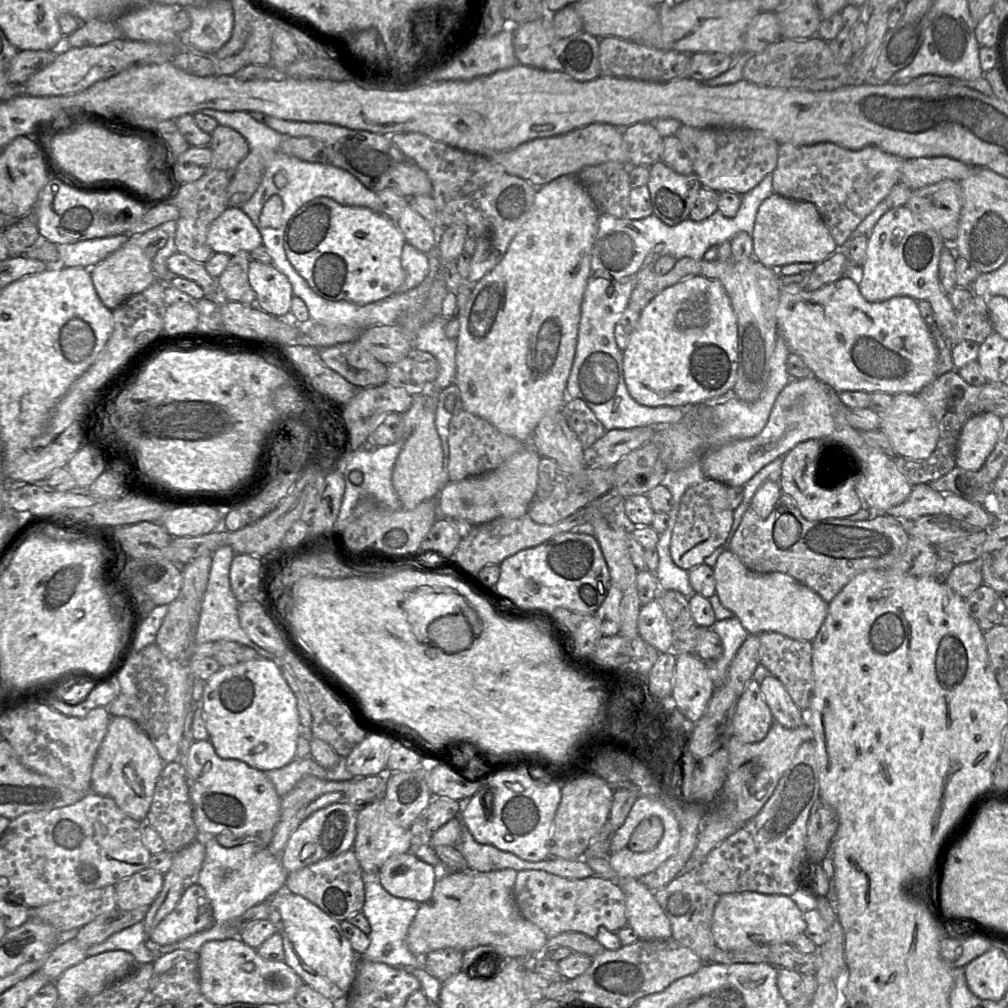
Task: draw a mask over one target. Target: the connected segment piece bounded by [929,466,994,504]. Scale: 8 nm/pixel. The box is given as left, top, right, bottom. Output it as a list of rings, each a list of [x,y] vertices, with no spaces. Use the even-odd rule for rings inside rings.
[[[955,467],[946,475],[929,484],[939,492],[953,493],[970,502],[983,504],[992,492],[994,481],[981,468],[976,471]]]

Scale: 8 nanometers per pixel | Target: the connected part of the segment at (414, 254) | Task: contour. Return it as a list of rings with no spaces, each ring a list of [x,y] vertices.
[[[407,242],[403,247],[401,263],[405,271],[405,281],[396,294],[405,293],[417,287],[430,272],[428,255]]]

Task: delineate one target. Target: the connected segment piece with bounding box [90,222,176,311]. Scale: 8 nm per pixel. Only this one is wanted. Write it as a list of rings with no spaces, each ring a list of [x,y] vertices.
[[[166,222],[144,234],[131,237],[121,248],[90,269],[94,288],[107,309],[115,310],[126,299],[141,293],[156,281],[153,258],[166,245],[172,229],[176,235],[176,222]]]

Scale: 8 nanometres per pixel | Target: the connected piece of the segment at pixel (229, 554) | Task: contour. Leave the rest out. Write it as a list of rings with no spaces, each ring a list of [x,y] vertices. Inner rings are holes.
[[[230,546],[219,547],[212,554],[212,565],[207,589],[202,600],[200,616],[194,633],[194,645],[205,642],[234,641],[253,648],[260,657],[275,659],[275,655],[254,643],[240,625],[238,615],[239,602],[235,598],[230,584],[230,568],[236,553]]]

